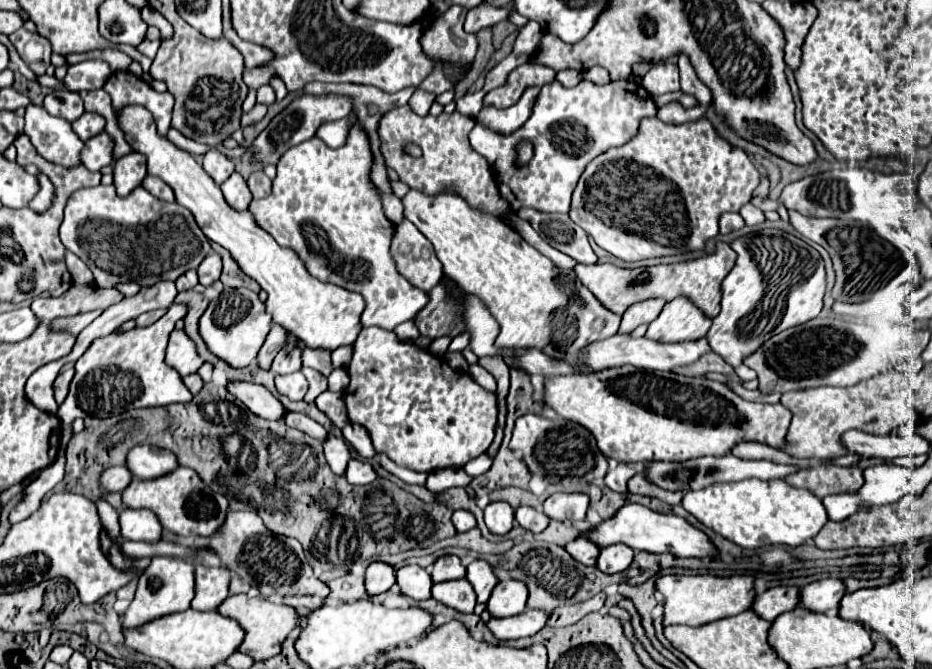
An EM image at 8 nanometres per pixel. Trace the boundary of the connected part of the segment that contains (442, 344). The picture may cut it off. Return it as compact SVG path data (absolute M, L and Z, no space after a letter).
M451 337L433 339L429 346L429 352L439 356L444 355L448 351L448 345L450 345L451 340Z

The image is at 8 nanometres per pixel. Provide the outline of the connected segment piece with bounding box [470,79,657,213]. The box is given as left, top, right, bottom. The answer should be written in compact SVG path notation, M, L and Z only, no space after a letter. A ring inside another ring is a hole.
M554 79L542 87L532 115L520 129L502 135L476 123L470 133L470 143L492 165L500 195L510 203L512 211L532 207L546 213L568 213L570 195L586 165L610 147L630 141L640 119L655 116L656 112L650 93L636 81L612 81L608 85L580 81L568 89ZM522 139L532 141L536 153L526 167L514 167L514 145Z

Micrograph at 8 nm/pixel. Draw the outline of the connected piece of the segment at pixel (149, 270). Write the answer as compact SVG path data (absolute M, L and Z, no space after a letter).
M114 185L74 191L66 205L60 239L92 269L96 287L114 287L126 281L138 285L154 285L160 279L176 281L188 269L196 269L212 251L186 207L160 201L144 187L136 187L128 197L118 197Z

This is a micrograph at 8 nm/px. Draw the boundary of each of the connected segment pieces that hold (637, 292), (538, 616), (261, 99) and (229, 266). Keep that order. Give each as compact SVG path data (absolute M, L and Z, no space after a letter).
M720 241L716 243L714 253L694 259L694 261L684 261L684 263L674 263L674 265L656 265L656 267L646 267L646 269L620 269L608 263L602 263L602 265L600 263L596 265L578 263L574 271L578 279L582 281L582 285L588 287L594 293L594 297L616 315L622 315L630 305L644 301L644 299L662 297L662 299L672 301L674 297L684 295L700 311L704 311L710 319L714 319L720 313L720 283L734 267L734 259L736 259L734 249L728 243Z
M526 611L518 617L506 617L506 619L496 619L490 617L486 627L492 631L492 635L500 641L508 641L508 639L520 639L520 637L530 637L536 631L540 631L546 623L548 615L544 615L542 611Z
M270 85L266 87L260 87L258 93L256 93L256 101L258 103L264 103L264 105L272 105L276 101L276 95L274 95L274 89Z
M216 249L218 253L220 253L220 257L222 257L222 261L224 261L224 271L222 271L222 277L220 277L220 281L226 285L226 287L246 287L246 289L250 289L250 291L254 291L254 293L258 293L260 291L260 285L252 279L252 277L248 277L248 275L244 275L244 271L238 267L238 263L232 259L232 255L226 251L226 249Z

